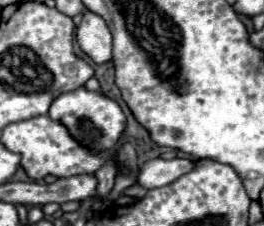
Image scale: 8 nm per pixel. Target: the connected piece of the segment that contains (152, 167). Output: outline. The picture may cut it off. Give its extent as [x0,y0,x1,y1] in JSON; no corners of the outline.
[137,159,197,189]

